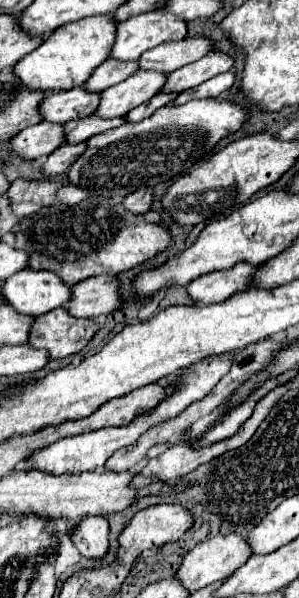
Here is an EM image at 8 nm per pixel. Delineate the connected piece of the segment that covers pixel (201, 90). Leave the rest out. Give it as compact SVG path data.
M224 72L224 74L218 74L210 80L206 80L204 84L196 86L196 88L184 90L172 104L184 104L192 98L214 98L214 96L222 94L224 90L228 90L232 84L234 84L234 72Z

